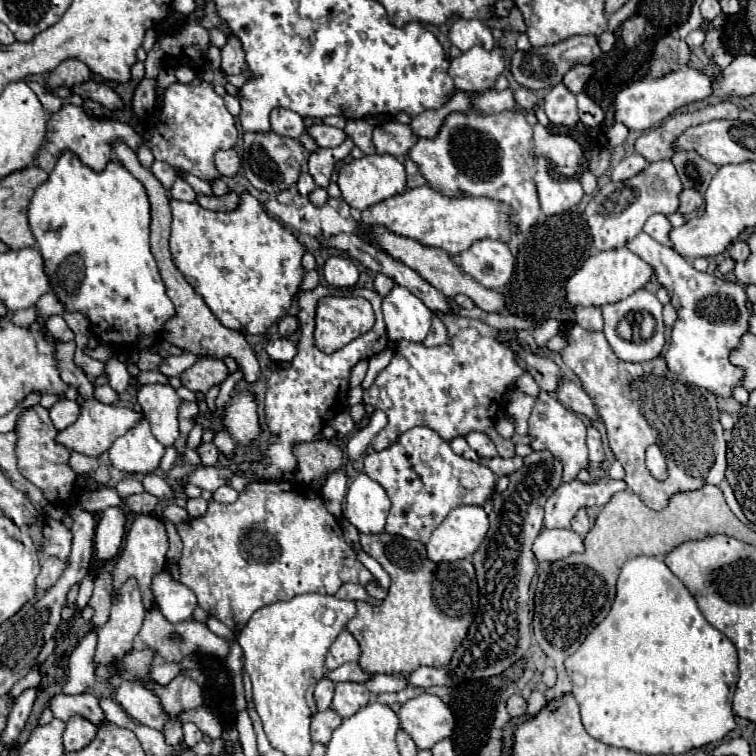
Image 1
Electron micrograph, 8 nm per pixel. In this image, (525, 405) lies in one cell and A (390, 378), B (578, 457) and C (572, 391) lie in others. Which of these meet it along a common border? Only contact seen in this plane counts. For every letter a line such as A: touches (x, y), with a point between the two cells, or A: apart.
A: touches (506, 404)
B: touches (529, 415)
C: apart

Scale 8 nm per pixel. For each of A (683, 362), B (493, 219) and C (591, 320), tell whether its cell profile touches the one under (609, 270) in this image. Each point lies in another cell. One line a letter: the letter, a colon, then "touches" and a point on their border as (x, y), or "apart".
A: touches (642, 259)
B: apart
C: touches (587, 306)

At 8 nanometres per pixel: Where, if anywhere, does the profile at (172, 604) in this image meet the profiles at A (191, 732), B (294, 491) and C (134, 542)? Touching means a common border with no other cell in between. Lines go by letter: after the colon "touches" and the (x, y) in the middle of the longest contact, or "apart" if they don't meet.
A: apart
B: touches (190, 589)
C: touches (150, 583)

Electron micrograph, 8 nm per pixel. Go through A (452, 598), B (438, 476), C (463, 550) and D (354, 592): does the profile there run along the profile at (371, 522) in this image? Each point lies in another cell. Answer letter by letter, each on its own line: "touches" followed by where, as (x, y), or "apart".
A: touches (371, 533)
B: touches (385, 492)
C: apart
D: apart

